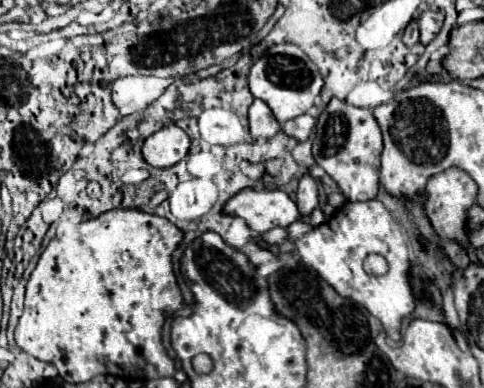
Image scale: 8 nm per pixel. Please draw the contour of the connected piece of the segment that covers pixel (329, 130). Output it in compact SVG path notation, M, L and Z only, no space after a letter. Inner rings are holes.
M332 98L316 122L312 154L316 164L326 170L326 174L340 186L342 194L350 202L376 198L380 152L382 152L382 134L378 122L372 116L372 110L356 108L338 98Z

